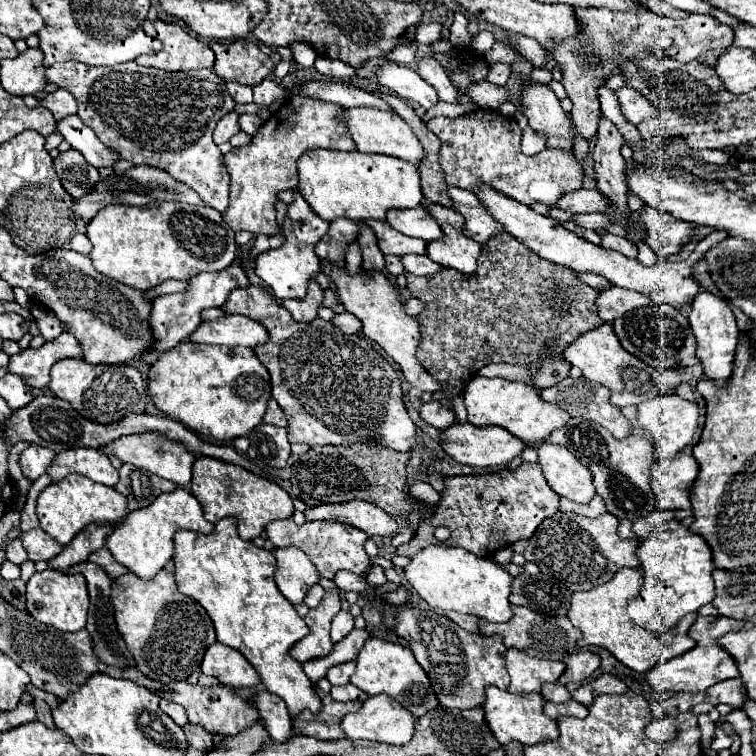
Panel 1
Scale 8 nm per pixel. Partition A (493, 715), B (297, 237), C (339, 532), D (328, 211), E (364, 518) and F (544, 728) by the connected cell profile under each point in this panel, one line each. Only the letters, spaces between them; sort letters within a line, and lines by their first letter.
A F
B
C
D
E

